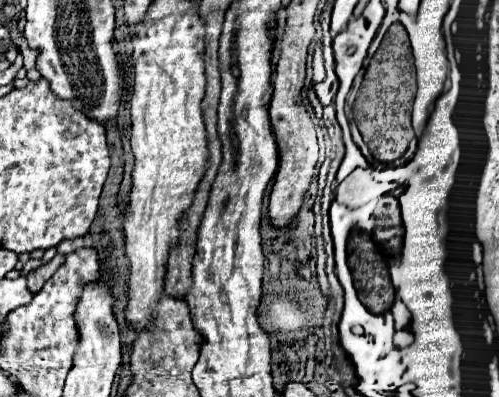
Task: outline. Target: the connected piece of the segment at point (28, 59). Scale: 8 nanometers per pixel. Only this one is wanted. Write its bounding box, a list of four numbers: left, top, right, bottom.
[19,40,37,70]

